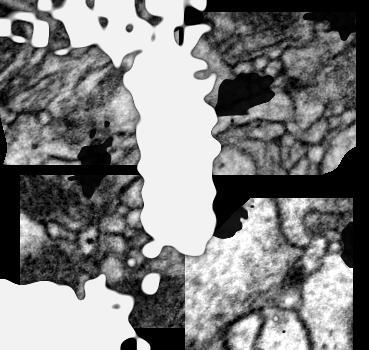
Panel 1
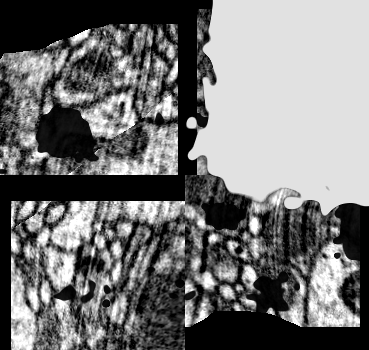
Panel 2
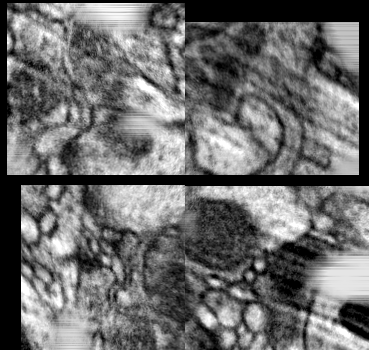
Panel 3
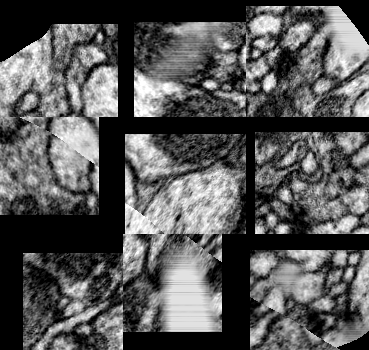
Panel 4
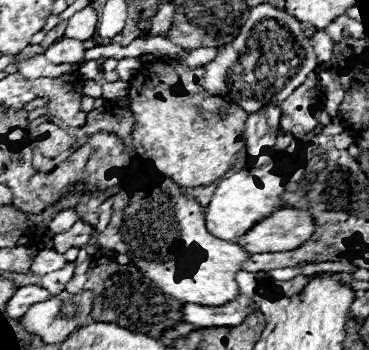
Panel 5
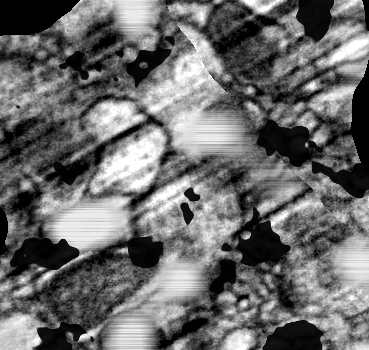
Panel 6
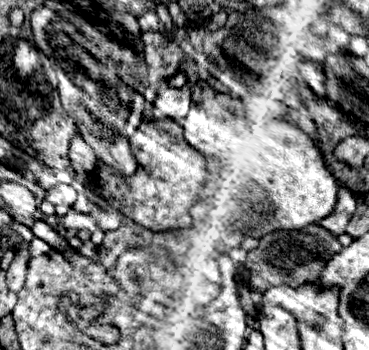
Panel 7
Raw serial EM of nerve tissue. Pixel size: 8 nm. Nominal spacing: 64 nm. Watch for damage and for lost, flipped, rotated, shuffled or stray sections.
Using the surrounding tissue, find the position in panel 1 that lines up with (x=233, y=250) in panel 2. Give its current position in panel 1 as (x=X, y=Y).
(x=93, y=246)

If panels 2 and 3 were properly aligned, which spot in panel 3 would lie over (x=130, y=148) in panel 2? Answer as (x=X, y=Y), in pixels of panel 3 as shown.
(x=130, y=147)

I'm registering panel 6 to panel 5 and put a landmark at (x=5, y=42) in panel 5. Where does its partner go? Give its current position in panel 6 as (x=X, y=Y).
(x=355, y=349)

